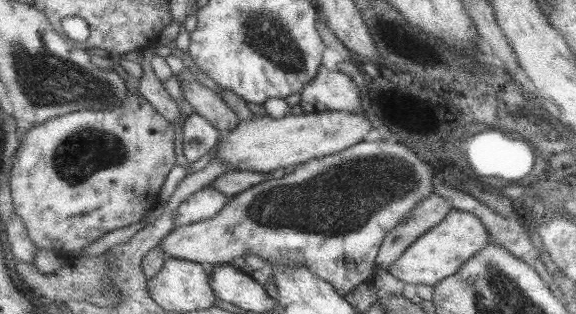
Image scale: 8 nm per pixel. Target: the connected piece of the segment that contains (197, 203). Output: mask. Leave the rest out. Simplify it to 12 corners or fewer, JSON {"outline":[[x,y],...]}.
{"outline":[[202,188],[180,205],[175,224],[185,226],[216,216],[231,198]]}

